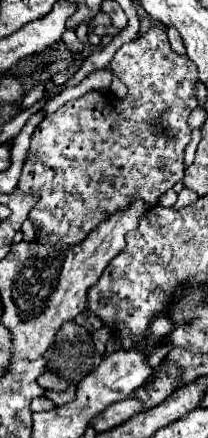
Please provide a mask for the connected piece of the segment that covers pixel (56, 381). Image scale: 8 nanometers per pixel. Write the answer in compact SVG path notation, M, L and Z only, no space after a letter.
M44 372L42 376L38 376L36 378L36 382L42 386L42 388L48 388L48 390L66 390L68 388L68 382L66 380L62 380L60 376L56 376L54 372Z

